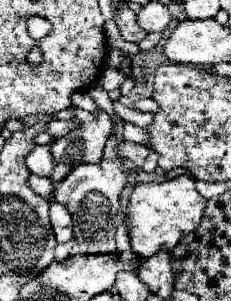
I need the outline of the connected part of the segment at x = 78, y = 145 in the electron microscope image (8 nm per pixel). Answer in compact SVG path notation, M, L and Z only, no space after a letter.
M105 110L93 112L93 122L83 122L79 128L63 138L57 138L51 146L55 156L55 170L49 176L57 186L75 166L83 162L99 162L103 156L103 146L111 134L113 122Z

